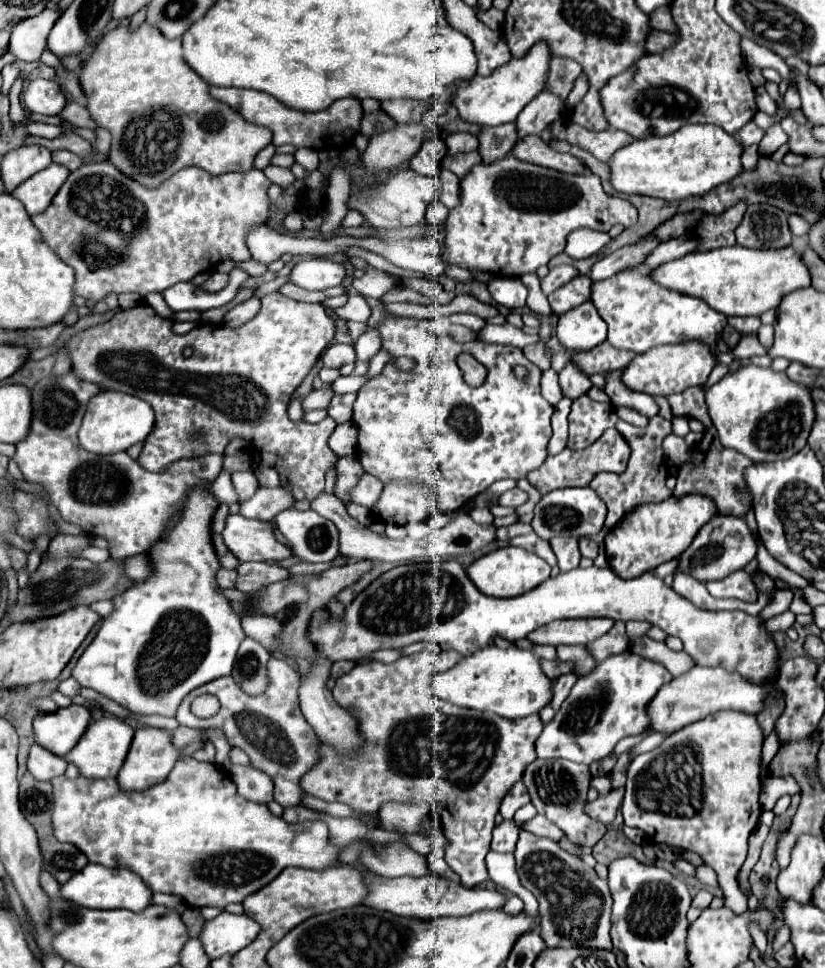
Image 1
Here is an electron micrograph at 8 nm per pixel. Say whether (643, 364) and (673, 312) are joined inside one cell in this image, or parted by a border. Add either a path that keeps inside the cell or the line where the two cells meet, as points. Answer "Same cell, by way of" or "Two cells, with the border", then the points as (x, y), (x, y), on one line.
Two cells, with the border (638, 355), (662, 345), (680, 344), (695, 340), (704, 342), (715, 352)

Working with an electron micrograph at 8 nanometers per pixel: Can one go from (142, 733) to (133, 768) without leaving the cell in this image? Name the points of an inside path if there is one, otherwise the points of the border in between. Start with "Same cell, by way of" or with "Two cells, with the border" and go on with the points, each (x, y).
Same cell, by way of (139, 759)

